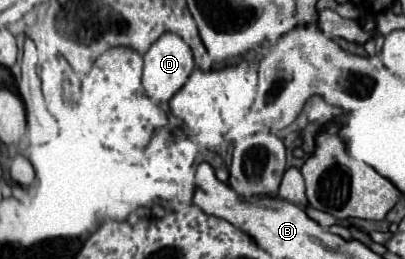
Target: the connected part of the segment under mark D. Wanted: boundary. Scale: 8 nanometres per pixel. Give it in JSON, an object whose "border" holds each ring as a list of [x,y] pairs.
{"border":[[[175,33],[161,35],[143,55],[143,87],[155,103],[167,103],[195,69],[193,53]]]}

